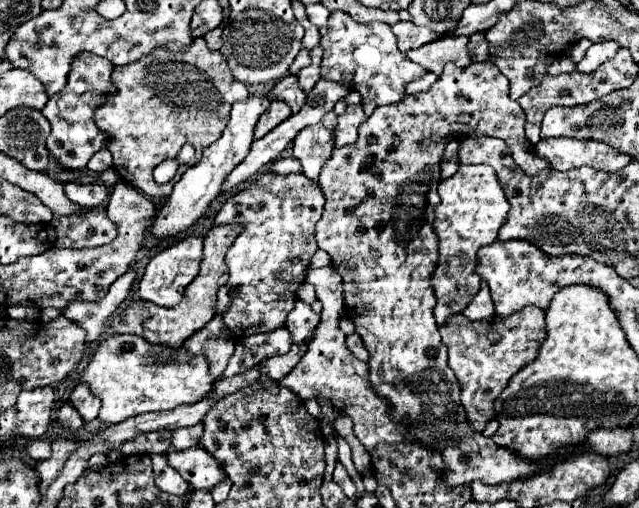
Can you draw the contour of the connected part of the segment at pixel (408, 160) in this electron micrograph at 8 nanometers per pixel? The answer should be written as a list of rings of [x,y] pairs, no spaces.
[[[490,60],[474,62],[466,68],[448,64],[428,92],[406,96],[398,106],[376,108],[374,114],[360,124],[358,140],[334,150],[318,178],[326,196],[326,206],[316,224],[316,240],[318,246],[330,254],[332,266],[336,266],[342,276],[346,316],[354,322],[356,332],[362,336],[364,348],[370,354],[370,386],[388,402],[394,422],[408,422],[406,438],[412,438],[412,442],[442,456],[446,466],[440,470],[440,480],[450,488],[474,480],[490,486],[524,480],[550,470],[556,462],[562,462],[572,454],[572,448],[568,448],[540,460],[528,460],[506,446],[498,446],[490,436],[472,430],[460,402],[460,382],[448,366],[448,348],[440,340],[432,312],[436,298],[430,286],[430,274],[438,262],[438,242],[432,222],[434,210],[440,202],[436,192],[440,184],[438,164],[448,138],[496,136],[508,144],[514,162],[524,170],[524,174],[536,176],[544,170],[552,170],[546,158],[538,156],[534,148],[528,150],[528,138],[524,132],[526,114],[508,92],[508,78],[500,74],[496,64]]]

